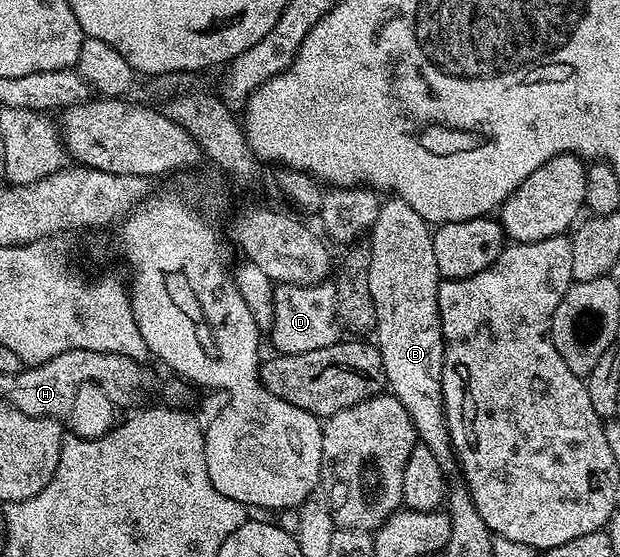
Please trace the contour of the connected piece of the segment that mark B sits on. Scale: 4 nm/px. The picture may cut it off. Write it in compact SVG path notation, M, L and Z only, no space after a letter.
M388 197L381 202L380 212L370 232L370 297L374 297L376 329L374 342L382 353L382 365L388 378L387 390L410 413L416 427L419 442L438 457L438 465L446 473L457 470L456 452L452 450L452 438L444 419L444 394L442 393L442 369L444 368L444 334L438 313L438 289L442 282L438 273L438 260L434 257L433 228L425 223L406 201Z

